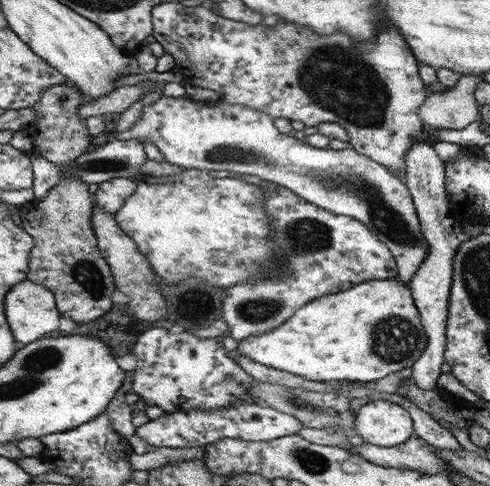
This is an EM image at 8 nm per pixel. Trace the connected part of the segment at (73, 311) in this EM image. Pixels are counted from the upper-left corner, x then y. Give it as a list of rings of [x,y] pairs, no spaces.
[[[66,173],[63,181],[37,202],[36,209],[21,216],[21,226],[35,239],[27,280],[48,287],[55,294],[60,314],[76,323],[106,314],[112,306],[110,296],[114,292],[114,280],[92,226],[95,208],[88,185],[74,173]]]

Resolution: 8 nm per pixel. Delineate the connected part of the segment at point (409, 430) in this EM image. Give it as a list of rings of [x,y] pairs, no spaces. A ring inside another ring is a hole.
[[[375,397],[355,413],[354,433],[361,436],[364,443],[370,443],[381,447],[393,447],[402,445],[414,434],[414,420],[411,414],[399,404]]]

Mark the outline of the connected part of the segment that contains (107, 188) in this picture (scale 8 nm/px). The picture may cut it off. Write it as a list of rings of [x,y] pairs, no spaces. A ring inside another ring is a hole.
[[[112,178],[101,182],[93,194],[96,204],[106,213],[116,215],[122,205],[135,193],[137,180],[130,178]]]

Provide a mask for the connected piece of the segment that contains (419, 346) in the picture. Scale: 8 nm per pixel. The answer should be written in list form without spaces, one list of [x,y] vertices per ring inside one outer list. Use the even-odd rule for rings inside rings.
[[[396,277],[366,281],[342,292],[315,298],[308,302],[308,306],[301,306],[283,325],[267,333],[238,341],[238,347],[228,352],[228,355],[232,359],[236,356],[247,356],[246,358],[252,358],[254,362],[260,362],[268,368],[289,372],[312,381],[358,381],[372,385],[374,381],[388,376],[390,372],[415,365],[427,344],[426,327],[415,305],[411,287]]]

